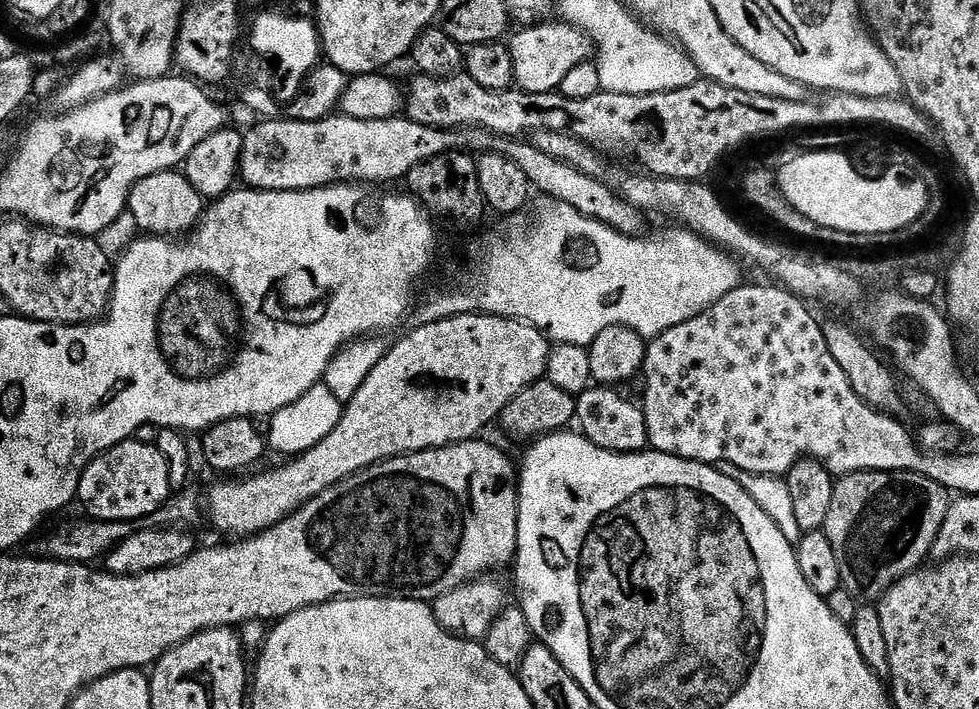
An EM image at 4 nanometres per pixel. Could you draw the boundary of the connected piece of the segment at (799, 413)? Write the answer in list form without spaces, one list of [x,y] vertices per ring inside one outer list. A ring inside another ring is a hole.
[[[767,283],[747,284],[730,290],[730,294],[711,304],[702,314],[683,320],[678,326],[666,330],[647,345],[642,369],[642,381],[644,380],[642,407],[648,427],[648,443],[656,440],[652,446],[655,451],[665,452],[683,460],[696,460],[699,464],[713,466],[719,466],[723,460],[729,460],[734,462],[734,466],[742,466],[742,470],[750,470],[763,476],[783,477],[799,460],[811,458],[820,461],[826,458],[826,454],[834,454],[834,444],[852,444],[854,430],[874,430],[874,413],[877,409],[870,407],[862,398],[858,398],[858,394],[854,394],[846,374],[842,374],[842,366],[834,362],[830,346],[826,346],[821,321],[818,322],[812,317],[813,309],[805,301],[779,286],[769,286]]]

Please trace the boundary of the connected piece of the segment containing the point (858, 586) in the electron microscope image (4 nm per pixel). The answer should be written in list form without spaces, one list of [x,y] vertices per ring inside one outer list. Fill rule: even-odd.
[[[849,472],[841,475],[835,486],[822,531],[830,538],[834,554],[838,554],[841,585],[858,602],[879,601],[900,579],[917,571],[929,559],[934,538],[938,538],[938,530],[946,522],[950,493],[917,472]]]

